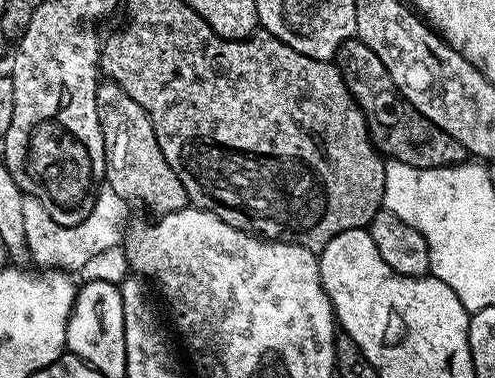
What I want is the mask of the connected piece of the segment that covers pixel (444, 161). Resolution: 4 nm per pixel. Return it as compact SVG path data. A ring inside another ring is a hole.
M353 39L342 43L342 47L336 52L334 64L339 67L350 95L354 95L358 107L364 113L366 127L368 128L372 144L376 146L376 150L385 158L401 161L415 169L437 169L447 165L458 165L465 160L466 154L462 143L458 143L458 139L446 135L446 131L442 131L442 127L430 123L430 119L426 119L426 115L422 115L422 111L415 109L397 91L396 84L390 79L386 67L382 67L382 59L378 59L378 55L374 55L374 51L370 51L370 47L366 47L364 41Z

